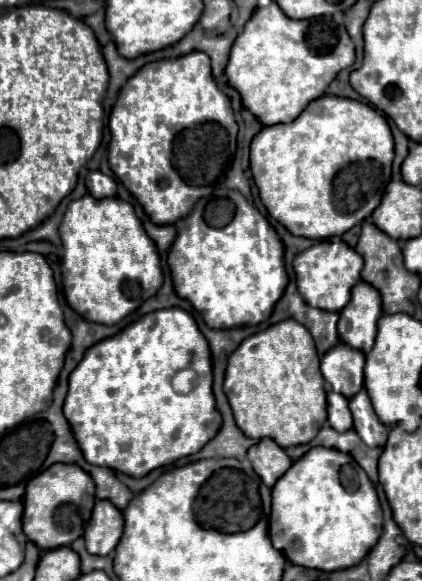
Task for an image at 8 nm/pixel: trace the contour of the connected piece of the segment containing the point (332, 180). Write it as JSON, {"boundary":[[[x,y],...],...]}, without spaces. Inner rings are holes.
{"boundary":[[[334,95],[314,99],[292,123],[262,127],[250,145],[250,171],[270,217],[280,221],[292,235],[308,239],[344,235],[348,229],[370,217],[382,199],[380,185],[384,193],[384,187],[390,181],[392,159],[394,141],[388,121],[366,103]]]}

